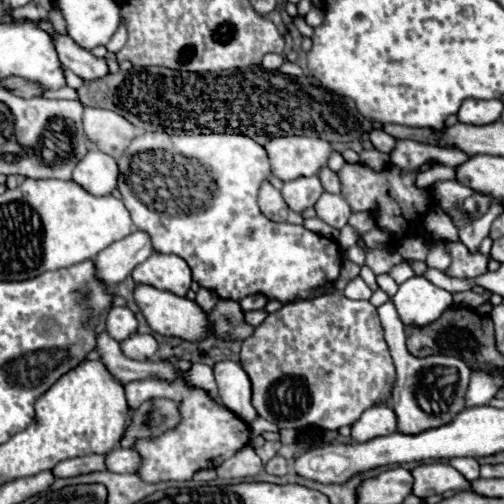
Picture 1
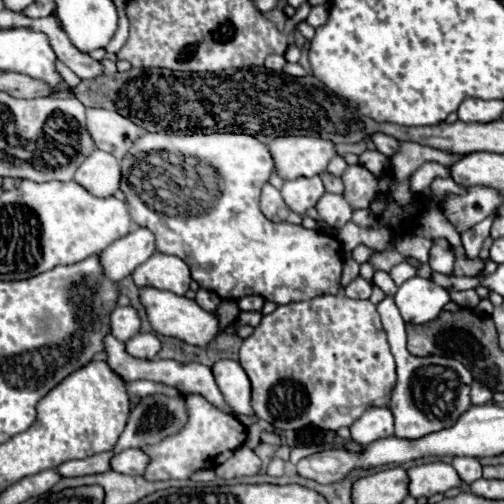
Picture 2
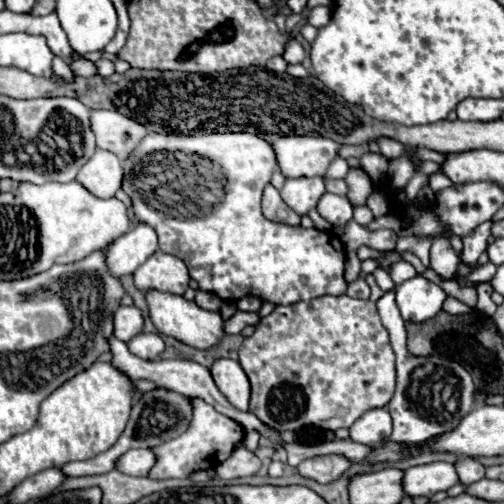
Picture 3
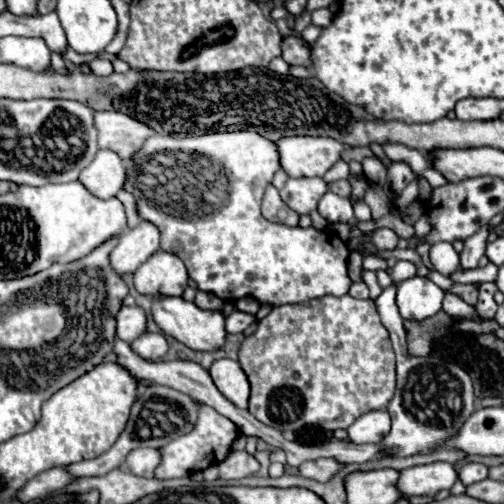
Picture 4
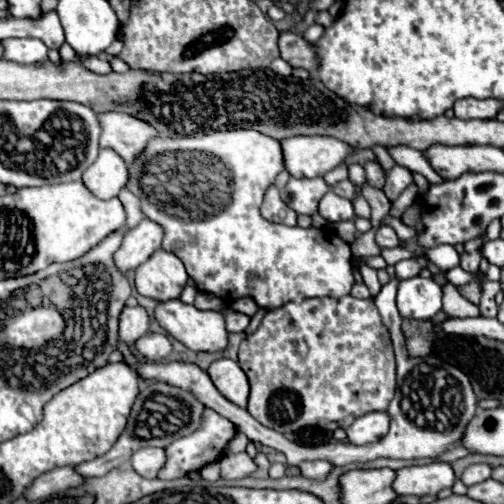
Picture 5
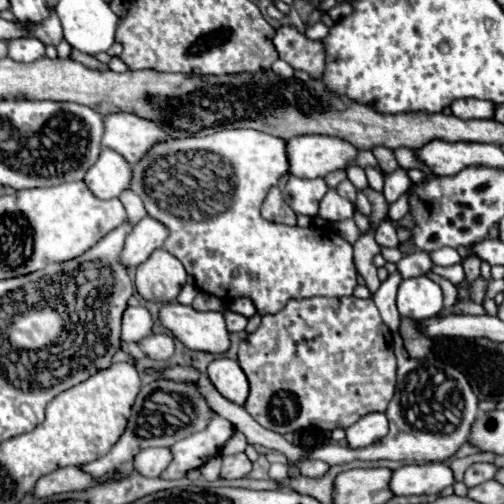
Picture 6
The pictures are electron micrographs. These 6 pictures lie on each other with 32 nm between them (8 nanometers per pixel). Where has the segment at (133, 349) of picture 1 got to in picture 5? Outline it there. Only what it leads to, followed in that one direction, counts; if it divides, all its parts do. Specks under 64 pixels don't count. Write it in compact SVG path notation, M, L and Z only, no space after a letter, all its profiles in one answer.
M148 334L136 342L136 348L152 362L164 360L172 352L172 342L166 334Z

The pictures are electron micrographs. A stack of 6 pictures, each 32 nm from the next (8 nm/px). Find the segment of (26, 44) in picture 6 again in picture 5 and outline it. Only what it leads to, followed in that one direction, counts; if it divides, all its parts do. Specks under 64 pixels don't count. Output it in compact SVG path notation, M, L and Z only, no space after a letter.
M8 38L2 40L4 58L18 64L34 64L48 60L48 48L42 40L34 38Z

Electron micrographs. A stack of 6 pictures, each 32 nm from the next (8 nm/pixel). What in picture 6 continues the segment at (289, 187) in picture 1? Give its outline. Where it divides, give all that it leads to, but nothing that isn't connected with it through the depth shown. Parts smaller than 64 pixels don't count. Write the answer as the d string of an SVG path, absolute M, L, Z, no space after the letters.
M290 176L282 190L282 196L284 196L284 202L296 214L306 214L306 216L314 218L314 216L318 216L318 206L320 206L320 200L324 198L326 190L328 190L328 186L322 178L304 180L304 178Z

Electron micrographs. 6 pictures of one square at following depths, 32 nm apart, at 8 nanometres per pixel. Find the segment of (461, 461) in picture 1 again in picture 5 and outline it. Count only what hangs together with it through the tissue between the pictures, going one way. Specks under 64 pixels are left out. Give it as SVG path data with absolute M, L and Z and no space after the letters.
M472 464L462 474L462 482L466 486L480 484L480 482L484 482L488 478L492 478L492 466L488 466L488 464Z

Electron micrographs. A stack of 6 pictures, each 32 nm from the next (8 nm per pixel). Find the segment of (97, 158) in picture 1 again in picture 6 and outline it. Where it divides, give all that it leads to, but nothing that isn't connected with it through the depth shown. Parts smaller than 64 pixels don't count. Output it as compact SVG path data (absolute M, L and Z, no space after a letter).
M104 148L98 162L88 170L84 182L94 196L98 196L100 200L110 200L130 188L132 168L124 160L124 156L110 148Z

